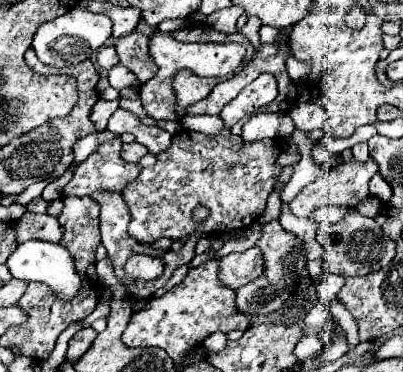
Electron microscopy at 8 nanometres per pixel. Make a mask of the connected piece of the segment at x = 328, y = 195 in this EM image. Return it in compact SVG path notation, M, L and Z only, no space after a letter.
M369 157L369 161L365 161L367 167L359 167L357 163L361 161L345 161L345 163L339 163L335 169L329 169L325 177L309 183L307 187L303 187L303 191L291 201L291 213L297 215L297 217L309 217L311 211L323 207L323 205L339 205L339 207L347 207L347 209L353 209L357 207L363 199L369 197L369 179L379 171L377 163Z

